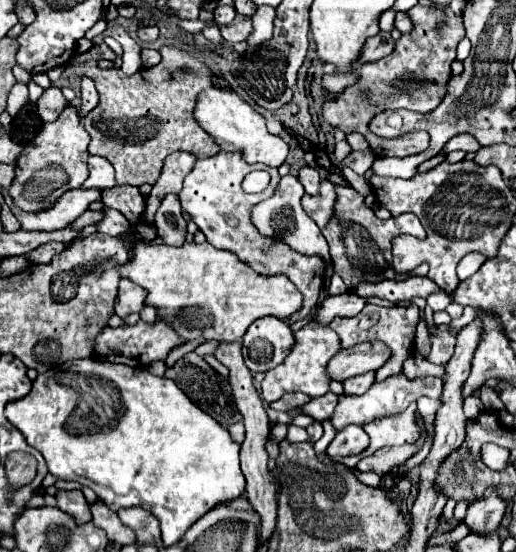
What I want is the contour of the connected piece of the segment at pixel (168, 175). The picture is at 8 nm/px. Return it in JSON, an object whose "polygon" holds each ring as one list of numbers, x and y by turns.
{"polygon":[[171,153,165,159,165,167,163,173,157,181,157,185,153,187,151,195,147,197,147,207,145,207,145,219,153,221,155,211,159,209,161,199,165,199,167,195,179,195,183,189,183,179,185,175,193,169,195,165,195,157,191,153]]}

